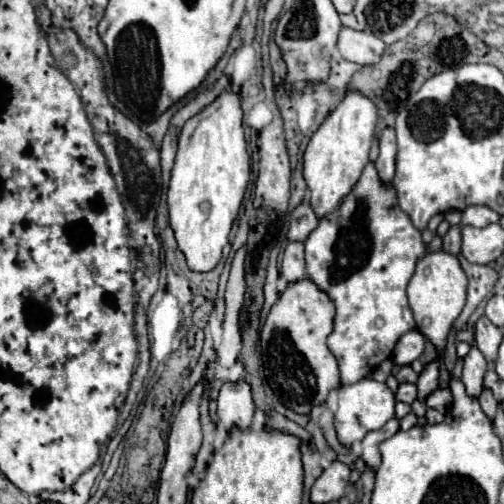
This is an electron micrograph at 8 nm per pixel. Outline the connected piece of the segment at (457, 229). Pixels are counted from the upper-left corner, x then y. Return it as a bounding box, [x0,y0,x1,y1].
[443,225,461,255]

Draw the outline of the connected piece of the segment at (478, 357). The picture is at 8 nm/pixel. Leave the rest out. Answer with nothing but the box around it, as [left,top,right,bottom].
[461,345,487,397]

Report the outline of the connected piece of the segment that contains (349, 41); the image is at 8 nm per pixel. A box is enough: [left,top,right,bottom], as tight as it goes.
[337,27,387,65]

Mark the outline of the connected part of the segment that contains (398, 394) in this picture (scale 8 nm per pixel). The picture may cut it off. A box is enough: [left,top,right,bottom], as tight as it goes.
[395,383,417,403]

